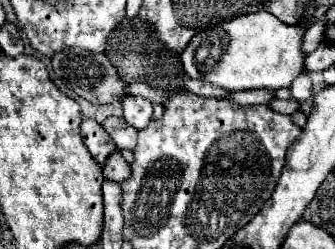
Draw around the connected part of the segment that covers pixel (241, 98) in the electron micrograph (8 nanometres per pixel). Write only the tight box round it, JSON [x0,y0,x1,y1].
[228,89,274,105]

